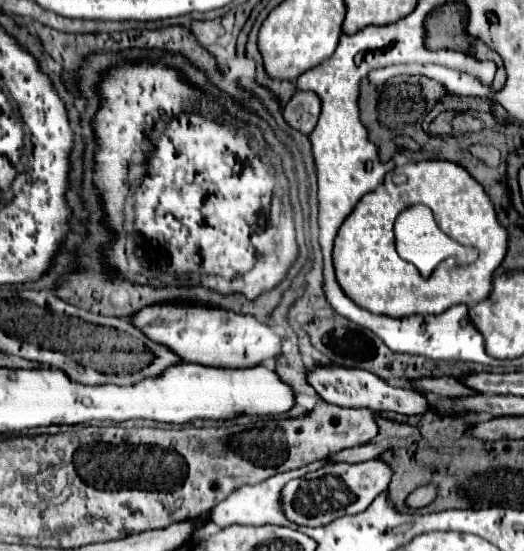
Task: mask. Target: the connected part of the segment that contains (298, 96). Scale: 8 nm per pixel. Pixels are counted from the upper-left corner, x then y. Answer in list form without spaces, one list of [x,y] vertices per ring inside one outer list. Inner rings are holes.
[[[294,93],[294,97],[286,103],[282,115],[288,127],[308,135],[316,127],[320,115],[320,99],[314,93]]]

